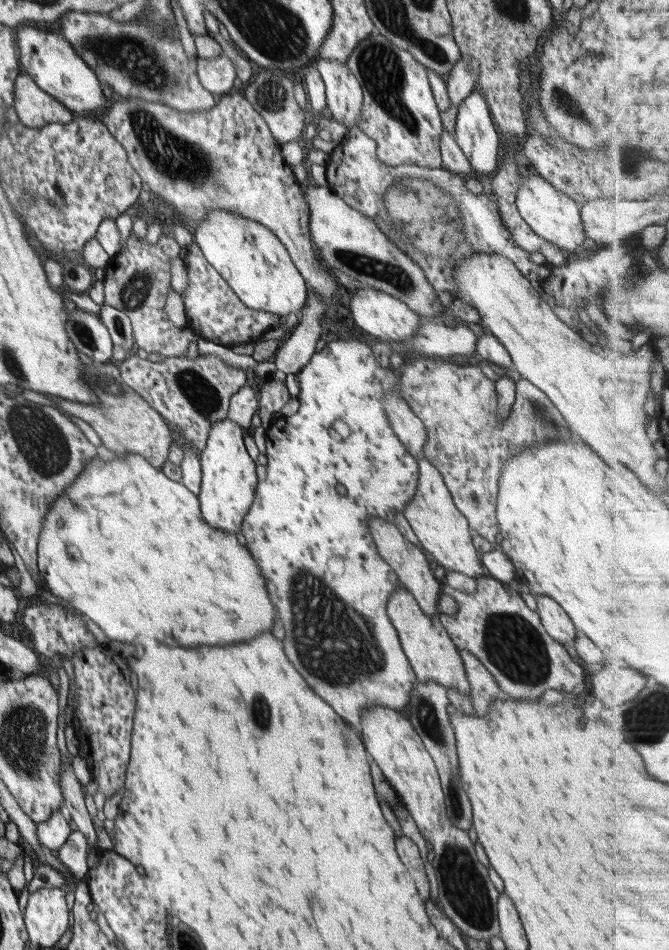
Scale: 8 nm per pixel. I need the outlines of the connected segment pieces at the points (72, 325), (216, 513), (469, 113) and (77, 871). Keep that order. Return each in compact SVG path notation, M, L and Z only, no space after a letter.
M77 308L70 312L68 323L64 325L68 340L72 340L76 350L90 357L95 363L109 363L112 360L112 338L99 315Z
M228 418L215 422L208 433L206 446L199 453L202 471L201 514L214 528L240 535L244 517L250 512L257 489L257 462L248 456L244 437L247 430Z
M476 88L459 104L457 119L455 120L454 139L462 152L468 157L473 168L473 176L483 178L497 170L500 153L500 134L494 127L490 109L484 95Z
M73 830L64 847L57 850L59 859L71 873L72 878L80 882L85 880L89 869L87 868L87 856L90 847L86 842L86 836L82 832Z

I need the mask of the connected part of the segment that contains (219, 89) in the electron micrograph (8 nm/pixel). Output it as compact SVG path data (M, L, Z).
M222 52L216 58L200 58L197 75L202 86L212 94L228 94L234 86L237 72L232 60Z

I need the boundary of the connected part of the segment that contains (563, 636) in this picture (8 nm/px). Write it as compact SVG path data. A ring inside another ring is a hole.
M537 595L536 608L546 632L559 643L574 640L574 624L568 613L553 598Z

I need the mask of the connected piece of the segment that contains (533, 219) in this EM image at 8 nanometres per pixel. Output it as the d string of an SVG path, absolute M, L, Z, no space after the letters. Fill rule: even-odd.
M540 175L521 177L521 185L516 197L517 210L529 227L548 242L563 248L567 256L577 257L583 253L580 247L586 242L585 228L580 216L579 204L567 194L556 190L552 184Z

